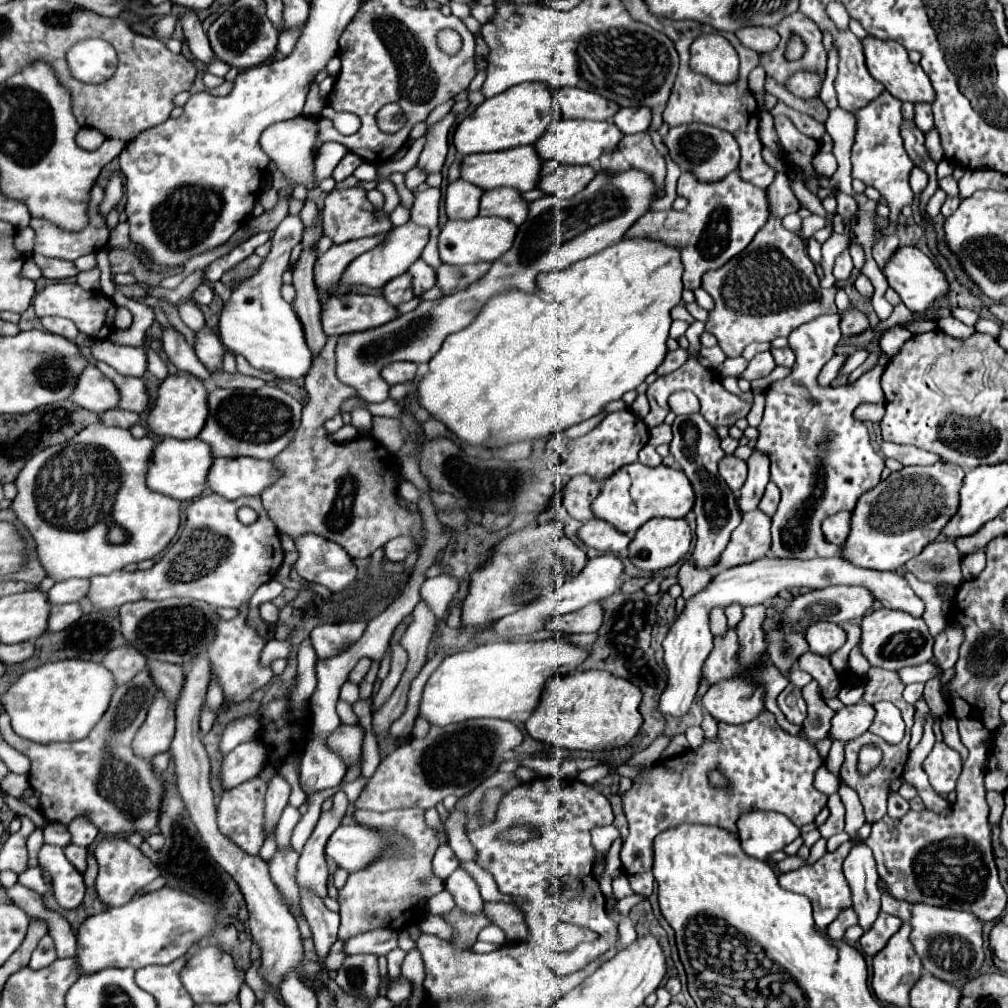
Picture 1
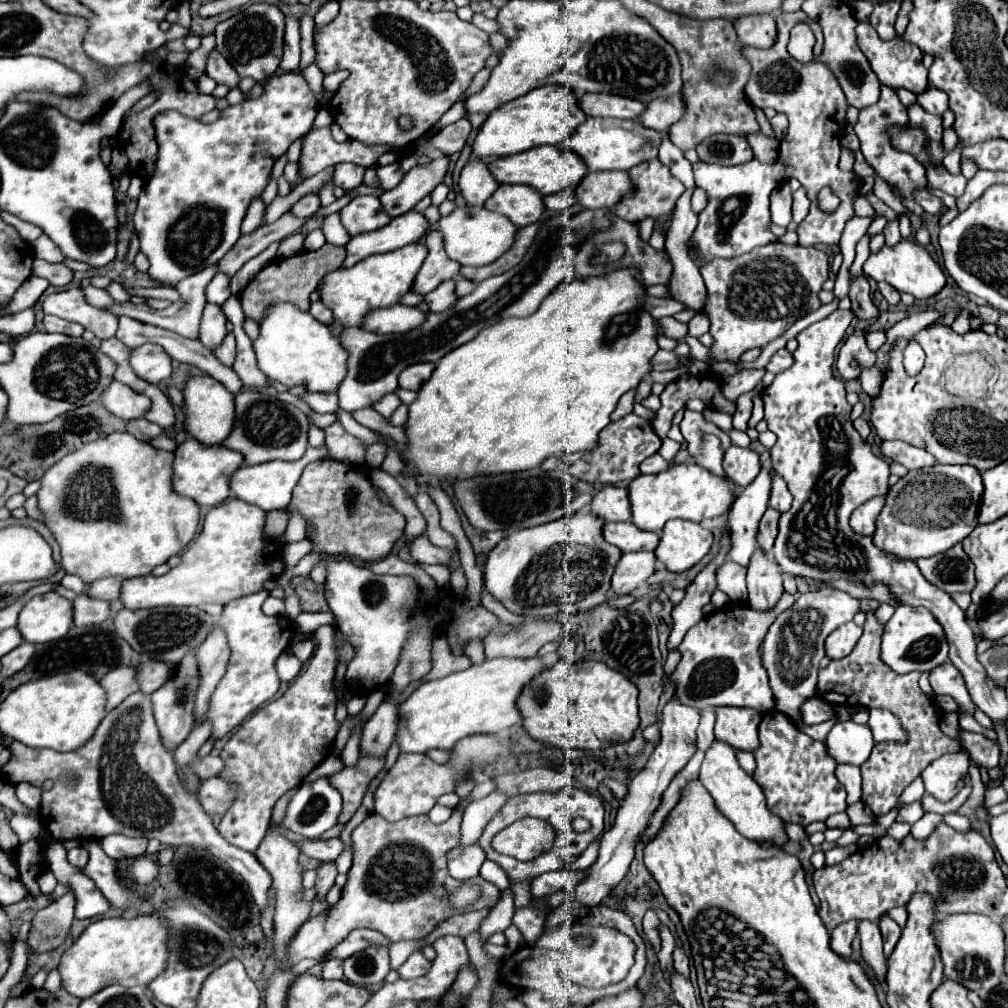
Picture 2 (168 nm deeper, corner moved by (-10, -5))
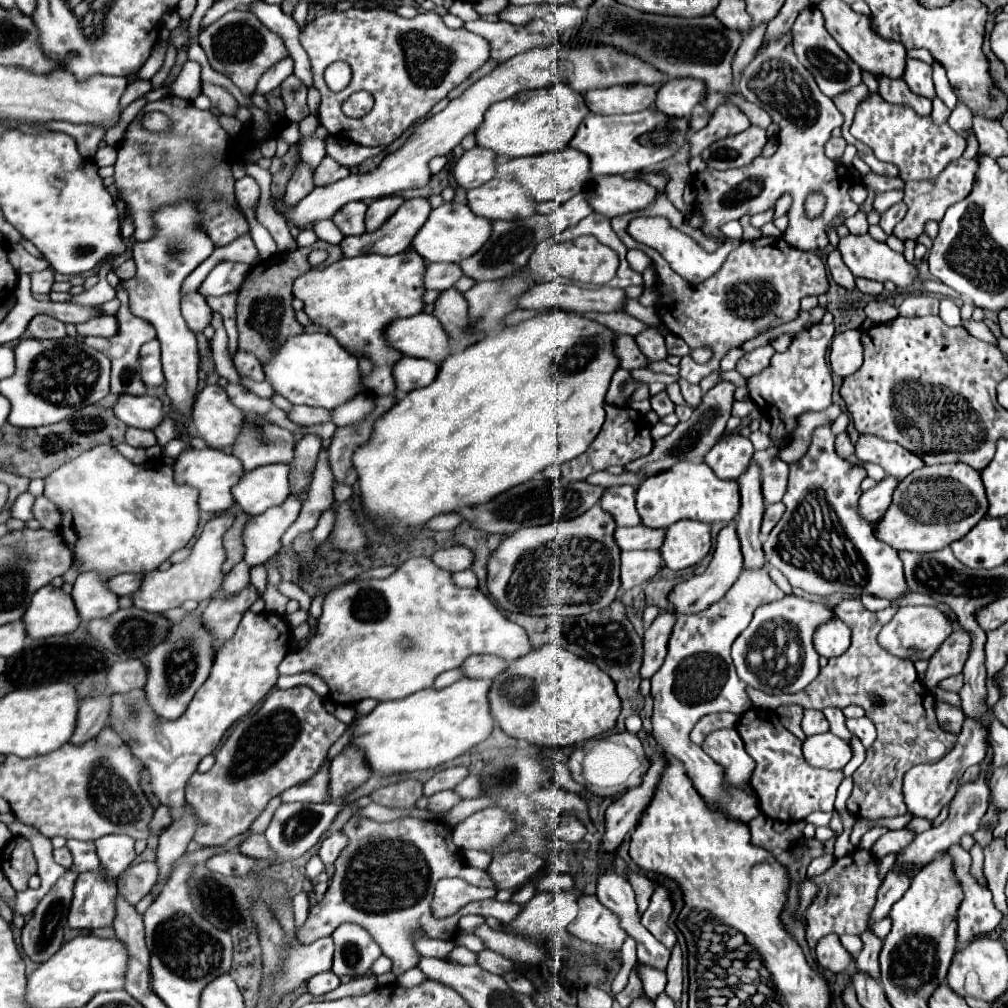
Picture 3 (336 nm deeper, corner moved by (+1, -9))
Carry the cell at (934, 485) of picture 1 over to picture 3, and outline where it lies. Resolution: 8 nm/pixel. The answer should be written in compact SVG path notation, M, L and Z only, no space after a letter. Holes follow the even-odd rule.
M964 463L922 467L900 479L890 509L874 525L878 541L896 551L928 553L940 551L952 541L962 539L986 515L986 493L980 473Z

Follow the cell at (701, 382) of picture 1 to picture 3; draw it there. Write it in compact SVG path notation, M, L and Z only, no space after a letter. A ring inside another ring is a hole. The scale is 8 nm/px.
M660 391L658 395L650 397L650 403L652 403L652 409L656 411L658 417L664 417L664 415L670 415L674 411L674 403L670 403L670 397L666 391Z

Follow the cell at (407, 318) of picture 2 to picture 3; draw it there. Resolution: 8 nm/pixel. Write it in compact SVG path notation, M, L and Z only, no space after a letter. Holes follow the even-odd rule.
M426 313L394 319L384 329L384 339L392 349L410 357L442 361L450 353L446 331L436 317Z

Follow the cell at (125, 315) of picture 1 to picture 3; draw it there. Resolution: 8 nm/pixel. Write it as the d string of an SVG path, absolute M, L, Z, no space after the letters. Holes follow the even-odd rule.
M102 315L92 319L90 323L80 323L78 327L80 335L100 335L100 337L114 337L118 331L118 321L114 315Z

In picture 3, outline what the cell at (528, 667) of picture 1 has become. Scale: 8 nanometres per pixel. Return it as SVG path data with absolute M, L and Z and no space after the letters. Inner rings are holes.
M464 677L446 689L428 687L428 689L422 689L422 691L412 693L412 695L398 699L398 701L378 703L372 713L360 717L360 721L354 729L352 743L358 745L366 753L368 765L382 775L390 775L390 773L398 773L398 771L420 771L420 769L438 767L438 765L466 753L470 747L482 743L492 733L494 717L490 713L490 703L488 703L490 681L492 679Z

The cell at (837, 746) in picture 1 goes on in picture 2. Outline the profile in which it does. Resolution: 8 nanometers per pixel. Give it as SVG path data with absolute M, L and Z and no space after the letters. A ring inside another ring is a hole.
M839 765L837 767L837 779L847 789L847 803L859 803L861 801L861 773L855 765Z

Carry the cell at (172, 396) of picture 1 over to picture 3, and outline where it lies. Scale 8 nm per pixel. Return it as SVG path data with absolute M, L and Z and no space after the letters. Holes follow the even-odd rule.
M206 385L192 405L198 437L212 449L230 447L242 427L242 411L234 407L220 385Z

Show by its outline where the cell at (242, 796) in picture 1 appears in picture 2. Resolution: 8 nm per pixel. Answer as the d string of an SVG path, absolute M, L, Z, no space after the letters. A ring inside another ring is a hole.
M321 625L315 631L319 647L305 673L301 673L279 699L255 711L233 733L221 751L225 767L219 777L237 785L237 795L231 809L223 815L217 831L235 847L253 853L269 831L275 801L289 789L297 787L305 775L309 775L309 771L331 755L333 741L339 731L339 723L335 719L337 697L333 691L335 667L339 657L349 661L353 655L353 649L347 641L343 641L341 651L333 647L335 635L339 633L335 633L329 625Z

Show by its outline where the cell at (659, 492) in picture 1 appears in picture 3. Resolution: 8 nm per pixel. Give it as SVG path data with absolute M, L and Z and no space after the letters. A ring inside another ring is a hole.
M680 461L668 471L646 477L638 485L636 509L642 519L642 525L654 529L666 529L668 525L680 519L694 519L702 523L716 523L716 521L728 523L738 515L740 493L734 481L718 479L706 463Z

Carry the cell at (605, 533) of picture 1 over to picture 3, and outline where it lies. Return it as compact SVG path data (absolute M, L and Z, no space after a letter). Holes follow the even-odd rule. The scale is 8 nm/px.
M644 525L618 527L614 531L614 539L622 551L660 549L660 545L664 541L664 529L650 529Z

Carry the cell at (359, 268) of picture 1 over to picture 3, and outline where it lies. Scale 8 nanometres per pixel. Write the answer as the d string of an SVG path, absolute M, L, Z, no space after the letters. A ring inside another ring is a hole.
M404 251L398 255L362 255L352 259L340 259L326 269L310 269L294 281L294 297L302 299L306 315L312 323L328 329L344 349L364 351L372 361L374 369L364 379L364 385L374 395L394 395L396 385L392 379L392 365L402 357L402 353L390 349L382 337L384 327L398 319L410 317L422 311L422 293L426 263L418 253Z

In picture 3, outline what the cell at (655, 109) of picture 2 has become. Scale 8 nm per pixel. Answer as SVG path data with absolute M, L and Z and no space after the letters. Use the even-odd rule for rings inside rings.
M670 79L658 89L654 107L666 117L688 117L704 93L706 85L698 79Z

